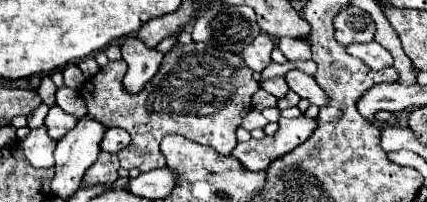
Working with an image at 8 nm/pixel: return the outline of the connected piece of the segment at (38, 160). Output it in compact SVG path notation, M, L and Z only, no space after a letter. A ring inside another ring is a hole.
M45 126L31 130L29 136L19 142L23 154L27 156L27 160L31 162L33 168L53 168L55 166L55 160L53 160L55 144L57 142L47 136Z

